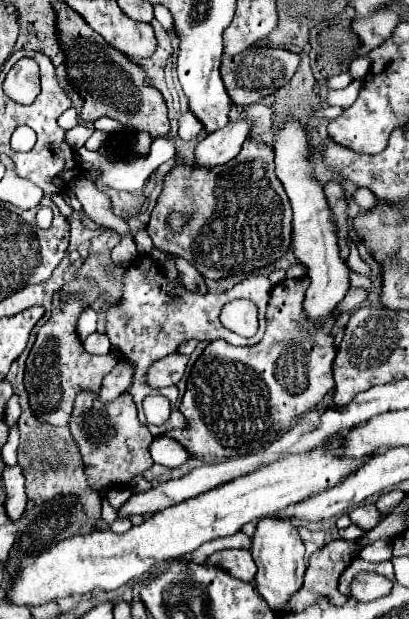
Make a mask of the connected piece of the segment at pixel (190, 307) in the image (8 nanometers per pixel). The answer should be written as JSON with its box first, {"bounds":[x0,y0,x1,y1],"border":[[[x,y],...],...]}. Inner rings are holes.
{"bounds":[105,257,273,437],"border":[[[137,257],[125,269],[123,275],[159,275],[157,283],[155,283],[155,293],[149,291],[149,277],[121,277],[121,281],[123,281],[123,295],[109,309],[123,309],[123,315],[127,315],[129,321],[105,319],[107,321],[105,323],[105,335],[109,337],[111,345],[117,347],[121,359],[133,363],[133,369],[135,369],[133,379],[135,379],[135,383],[129,385],[129,393],[133,395],[133,401],[135,401],[135,405],[139,409],[139,419],[149,427],[151,435],[157,437],[157,435],[165,435],[171,429],[183,429],[185,427],[185,417],[175,407],[175,401],[179,397],[179,389],[177,389],[176,385],[162,389],[149,387],[149,383],[147,383],[149,365],[155,363],[157,359],[169,355],[169,353],[175,353],[177,347],[183,341],[189,341],[189,339],[199,339],[199,341],[207,341],[207,343],[215,341],[215,339],[225,339],[231,345],[255,345],[255,343],[259,343],[263,333],[265,333],[265,311],[267,311],[267,301],[269,301],[269,293],[273,289],[273,283],[267,277],[263,277],[263,275],[253,275],[253,277],[243,279],[232,290],[224,292],[223,295],[199,295],[199,293],[191,293],[191,291],[183,289],[181,275],[177,275],[175,279],[169,279],[163,271],[159,271],[159,267],[157,269],[149,267],[145,257]],[[241,297],[251,299],[257,305],[257,309],[259,309],[259,331],[251,339],[245,339],[245,337],[239,337],[233,331],[227,331],[221,325],[221,321],[219,321],[219,313],[221,313],[223,305],[233,301],[233,299],[241,299]],[[143,303],[145,303],[145,307],[135,307],[135,305],[143,305]],[[151,393],[165,395],[171,401],[171,407],[173,407],[171,409],[171,417],[161,427],[149,425],[145,415],[143,415],[143,409],[141,409],[143,397],[151,395]]]}

